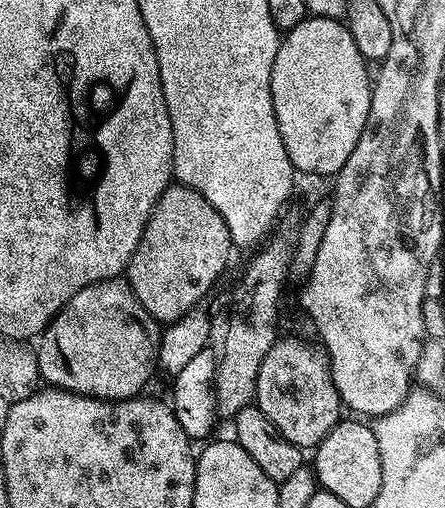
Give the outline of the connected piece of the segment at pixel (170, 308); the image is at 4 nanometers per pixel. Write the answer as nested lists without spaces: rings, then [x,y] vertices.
[[[172,183],[157,199],[145,231],[125,270],[125,280],[133,287],[141,307],[160,323],[181,319],[215,285],[223,273],[233,246],[225,219],[217,215],[213,203],[189,187]]]

